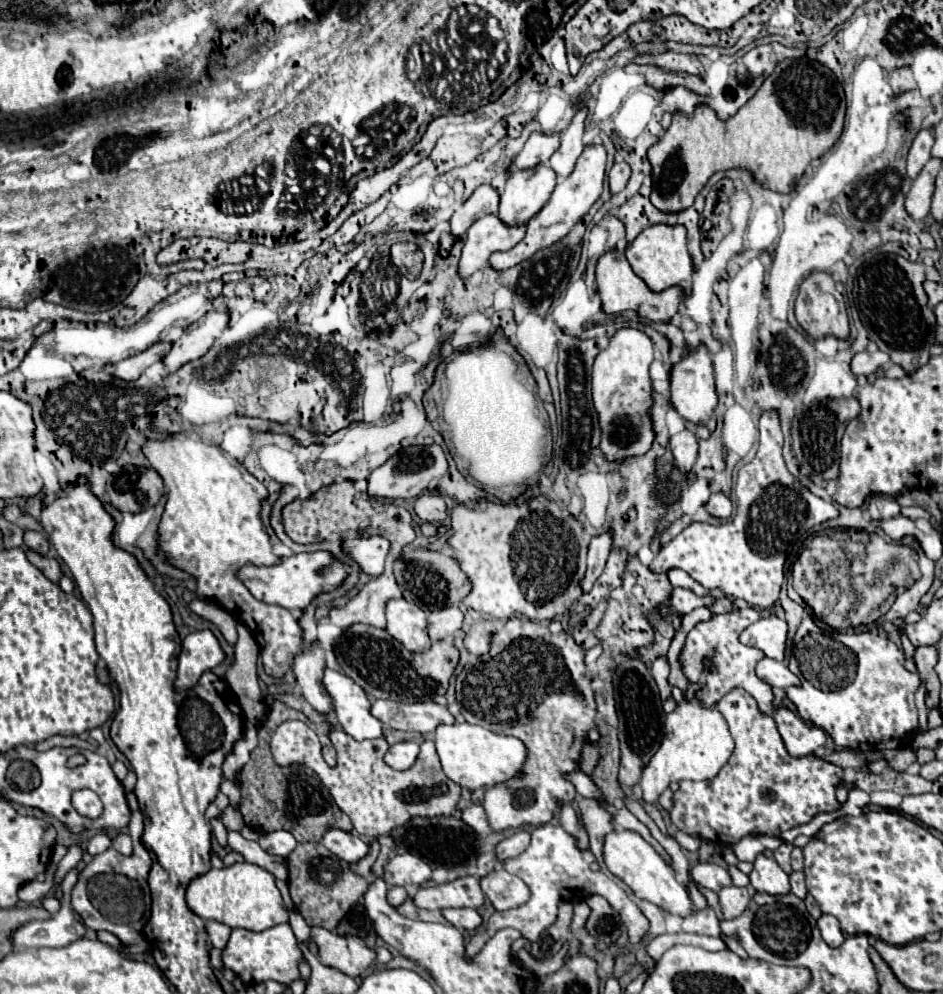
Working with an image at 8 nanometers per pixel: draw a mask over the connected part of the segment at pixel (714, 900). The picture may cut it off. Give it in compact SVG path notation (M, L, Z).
M696 885L697 888L699 889L699 891L706 897L707 899L707 902L708 904L711 906L711 908L713 908L717 914L717 918L721 921L724 919L723 917L723 913L721 911L721 907L720 907L720 904L718 903L718 895L717 893L711 891L711 890L708 890L708 889L705 889L705 888L702 888L698 885Z

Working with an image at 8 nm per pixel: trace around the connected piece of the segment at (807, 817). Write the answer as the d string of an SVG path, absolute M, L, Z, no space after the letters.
M733 688L717 702L715 708L721 712L721 716L729 726L729 732L735 740L735 750L729 762L719 770L719 774L713 780L681 782L681 788L673 794L675 806L671 810L671 820L679 830L721 846L721 844L735 844L749 834L777 836L783 830L811 822L821 812L833 812L841 808L841 804L835 798L835 788L843 780L843 770L839 766L823 762L815 754L809 754L805 758L789 756L777 732L775 720L759 712L755 698L747 690Z

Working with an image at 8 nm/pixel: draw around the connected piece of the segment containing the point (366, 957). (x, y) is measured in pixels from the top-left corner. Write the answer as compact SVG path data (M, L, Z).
M321 926L311 928L311 940L317 944L319 960L325 966L333 966L353 978L361 976L377 958L375 952L367 948L359 938L339 936Z

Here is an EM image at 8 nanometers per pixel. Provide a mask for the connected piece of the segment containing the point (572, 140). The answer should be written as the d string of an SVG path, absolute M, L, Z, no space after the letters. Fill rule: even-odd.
M581 106L579 112L575 114L573 122L569 124L567 130L561 132L561 146L553 154L549 166L559 174L559 176L569 176L577 158L583 152L583 134L585 134L585 118L587 118L587 106Z

